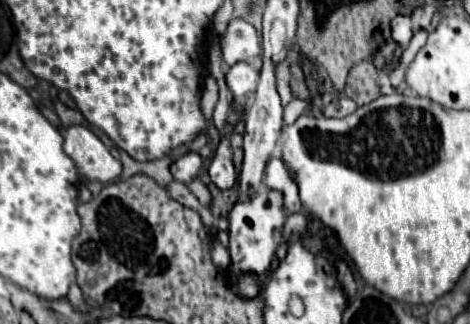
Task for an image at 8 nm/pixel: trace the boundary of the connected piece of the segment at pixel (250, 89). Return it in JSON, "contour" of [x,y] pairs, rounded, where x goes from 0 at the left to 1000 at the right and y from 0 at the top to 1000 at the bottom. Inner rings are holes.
{"contour":[[[500,194],[500,201],[483,219],[479,244],[483,244],[483,269],[491,275],[491,287],[496,287],[504,306],[517,306],[517,299],[526,299],[530,287],[543,287],[551,225],[547,225],[530,194]]]}

